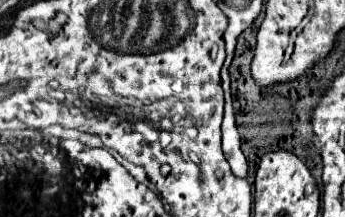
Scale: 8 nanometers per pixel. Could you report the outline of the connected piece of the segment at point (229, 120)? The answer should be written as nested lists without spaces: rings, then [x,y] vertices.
[[[227,89],[225,95],[225,117],[223,117],[223,153],[231,165],[231,171],[237,177],[247,177],[249,173],[249,165],[247,159],[241,151],[241,141],[239,141],[239,133],[237,133],[237,125],[235,125],[235,111],[231,105],[231,89]]]

